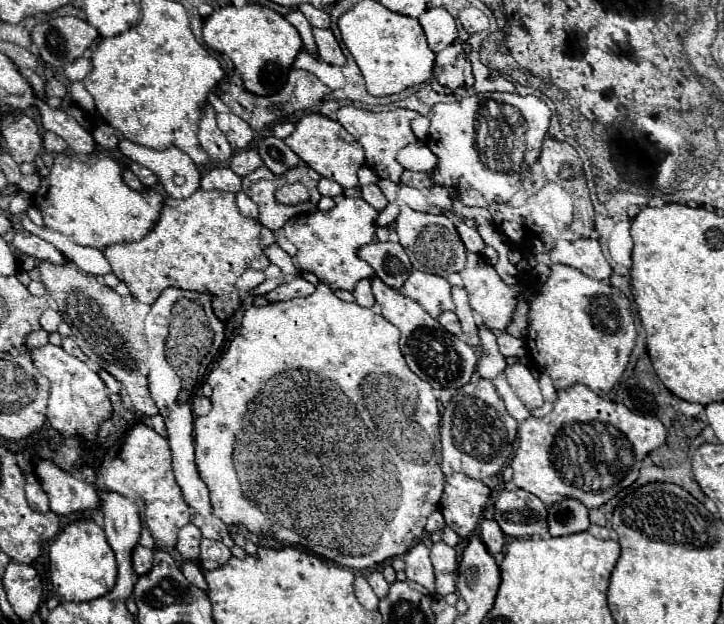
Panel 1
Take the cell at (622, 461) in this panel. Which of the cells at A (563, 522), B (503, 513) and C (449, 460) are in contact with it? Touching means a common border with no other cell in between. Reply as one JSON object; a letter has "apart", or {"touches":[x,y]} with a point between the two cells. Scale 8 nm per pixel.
{"A":{"touches":[574,498]},"B":{"touches":[532,494]},"C":{"touches":[517,442]}}

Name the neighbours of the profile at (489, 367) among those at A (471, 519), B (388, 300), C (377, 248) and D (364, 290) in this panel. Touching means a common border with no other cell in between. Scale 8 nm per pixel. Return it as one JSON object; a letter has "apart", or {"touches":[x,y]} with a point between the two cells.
{"A":"apart","B":{"touches":[476,361]},"C":"apart","D":"apart"}

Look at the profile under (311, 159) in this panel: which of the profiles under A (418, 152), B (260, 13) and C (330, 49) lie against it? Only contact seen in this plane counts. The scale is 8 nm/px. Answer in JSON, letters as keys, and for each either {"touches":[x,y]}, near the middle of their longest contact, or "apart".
{"A":"apart","B":"apart","C":"apart"}

